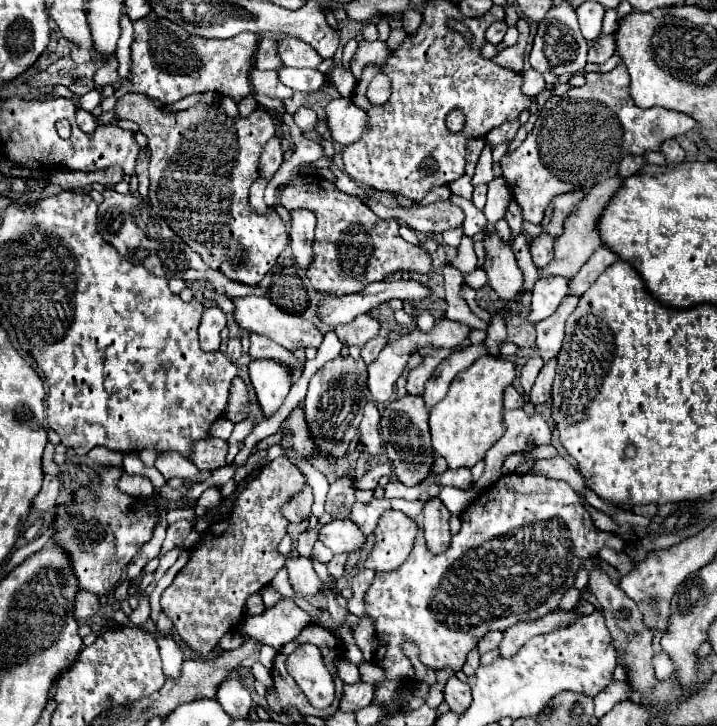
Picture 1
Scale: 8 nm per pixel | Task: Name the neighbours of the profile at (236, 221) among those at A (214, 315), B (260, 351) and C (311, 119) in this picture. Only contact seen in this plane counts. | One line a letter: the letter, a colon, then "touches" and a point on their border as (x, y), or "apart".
A: apart
B: apart
C: apart

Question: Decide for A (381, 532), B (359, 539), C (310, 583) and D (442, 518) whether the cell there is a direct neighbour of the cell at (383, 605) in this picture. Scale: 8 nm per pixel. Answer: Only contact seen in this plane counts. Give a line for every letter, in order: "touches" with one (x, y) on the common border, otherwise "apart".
A: touches (407, 558)
B: apart
C: apart
D: touches (428, 548)

